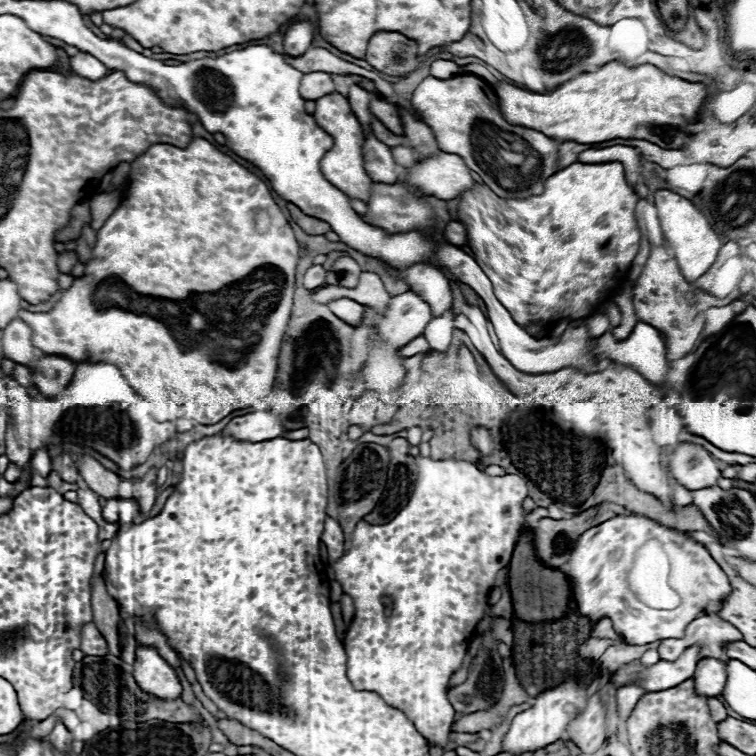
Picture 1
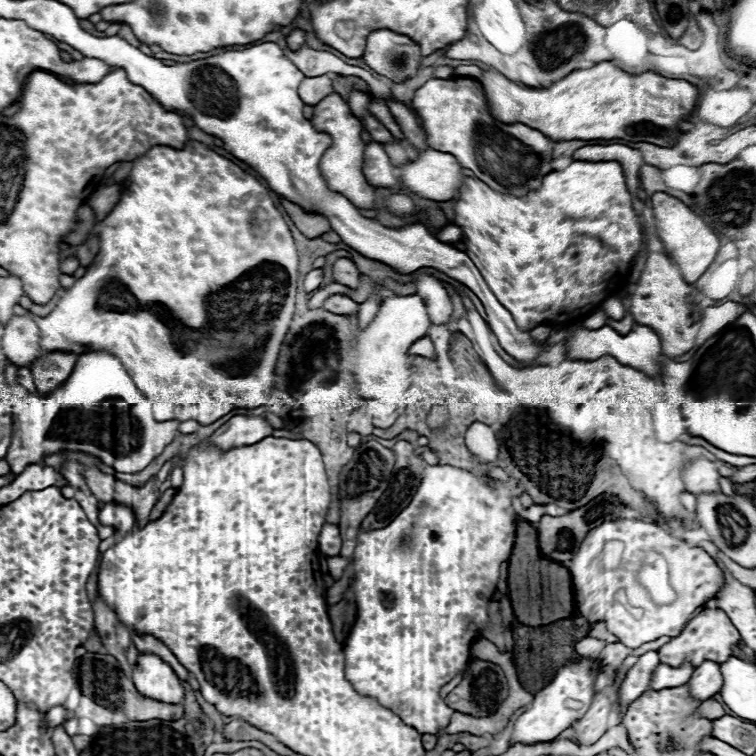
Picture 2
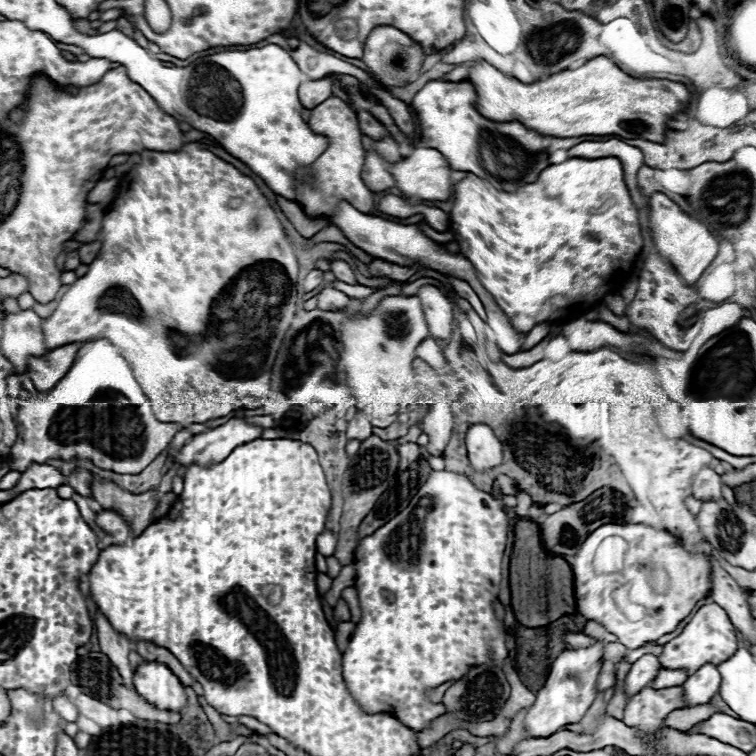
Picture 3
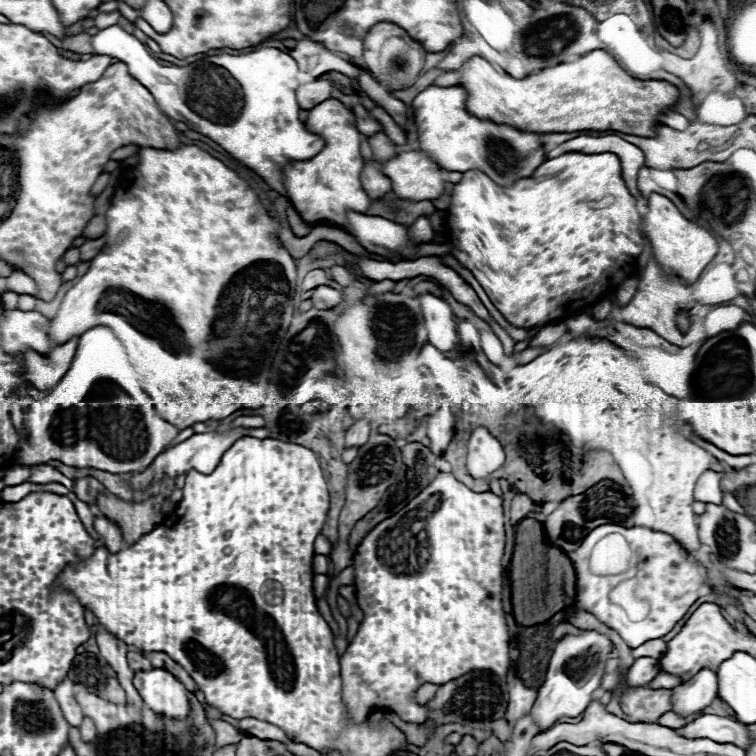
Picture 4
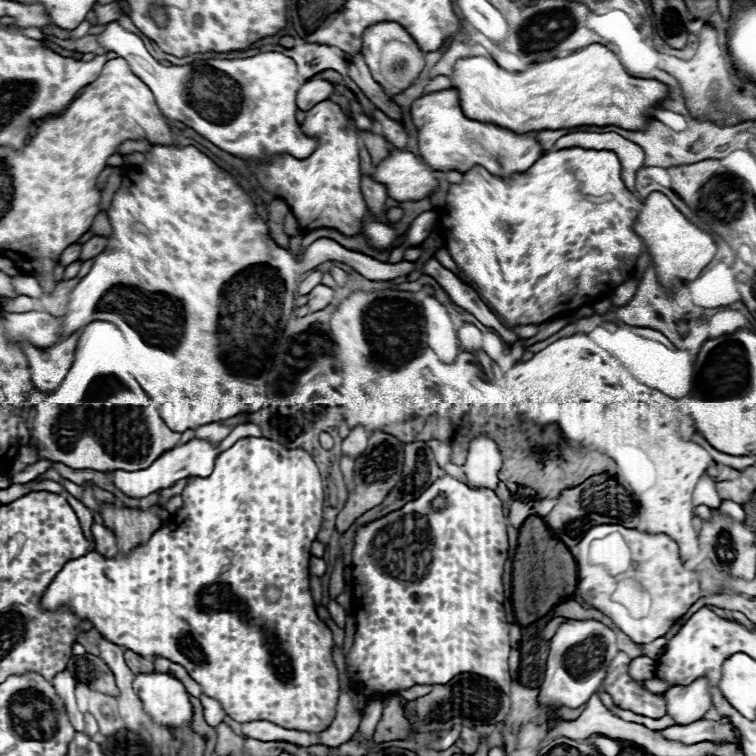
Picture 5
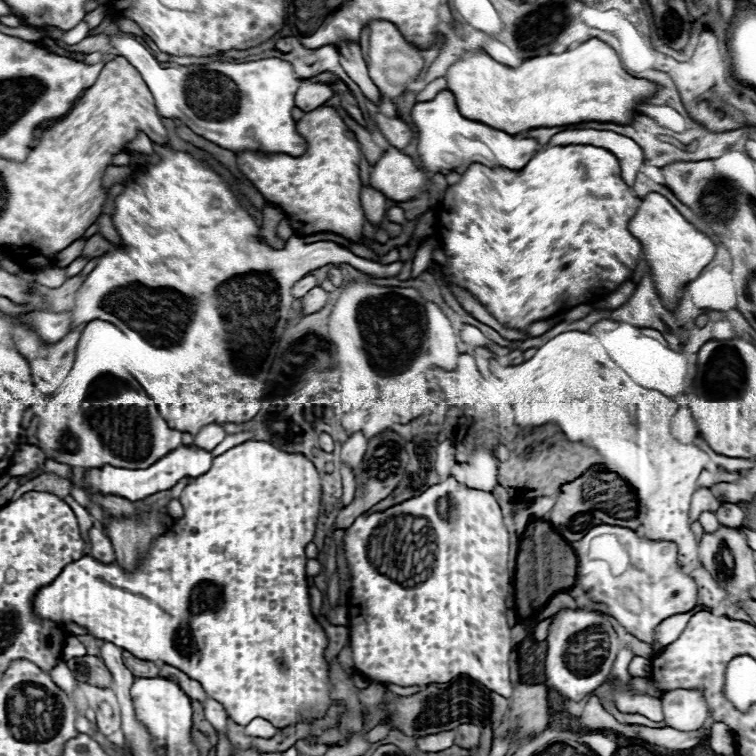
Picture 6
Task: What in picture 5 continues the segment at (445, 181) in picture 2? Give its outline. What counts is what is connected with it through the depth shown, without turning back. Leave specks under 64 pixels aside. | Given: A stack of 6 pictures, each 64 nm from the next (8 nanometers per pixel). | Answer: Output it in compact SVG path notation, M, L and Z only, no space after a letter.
M392 150L392 154L376 166L374 178L382 180L388 188L388 196L398 202L424 200L438 188L436 170L420 156L404 150Z

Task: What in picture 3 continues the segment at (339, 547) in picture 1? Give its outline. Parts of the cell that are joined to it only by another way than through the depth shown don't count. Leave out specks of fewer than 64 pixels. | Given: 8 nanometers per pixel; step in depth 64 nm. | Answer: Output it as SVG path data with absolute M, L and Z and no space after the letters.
M324 530L324 532L318 536L318 540L316 540L316 548L318 548L318 552L324 554L324 556L332 556L334 550L336 550L336 544L338 544L338 540L336 540L336 536L334 536L330 530Z

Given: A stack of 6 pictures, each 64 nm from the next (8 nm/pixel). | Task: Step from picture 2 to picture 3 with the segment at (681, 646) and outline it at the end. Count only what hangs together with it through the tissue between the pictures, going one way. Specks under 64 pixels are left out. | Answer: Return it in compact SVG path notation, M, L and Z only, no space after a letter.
M706 604L702 606L686 624L680 636L664 644L660 658L660 664L664 668L686 668L688 674L694 674L702 664L722 664L722 660L728 660L738 648L738 632L728 620L726 612L718 608L718 604Z

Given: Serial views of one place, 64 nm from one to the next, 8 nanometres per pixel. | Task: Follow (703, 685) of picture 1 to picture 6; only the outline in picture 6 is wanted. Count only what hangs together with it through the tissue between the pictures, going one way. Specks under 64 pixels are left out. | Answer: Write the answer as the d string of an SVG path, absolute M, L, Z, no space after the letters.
M678 688L662 694L664 704L664 720L668 726L678 730L694 730L704 726L704 720L708 716L708 704L700 688Z

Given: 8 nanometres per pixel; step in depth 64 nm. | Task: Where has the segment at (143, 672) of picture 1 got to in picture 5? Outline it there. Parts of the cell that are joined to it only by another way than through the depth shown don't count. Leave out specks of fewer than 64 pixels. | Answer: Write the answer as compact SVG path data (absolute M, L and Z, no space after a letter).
M164 672L136 674L134 690L144 702L144 710L164 726L184 726L192 718L190 696L182 682Z

